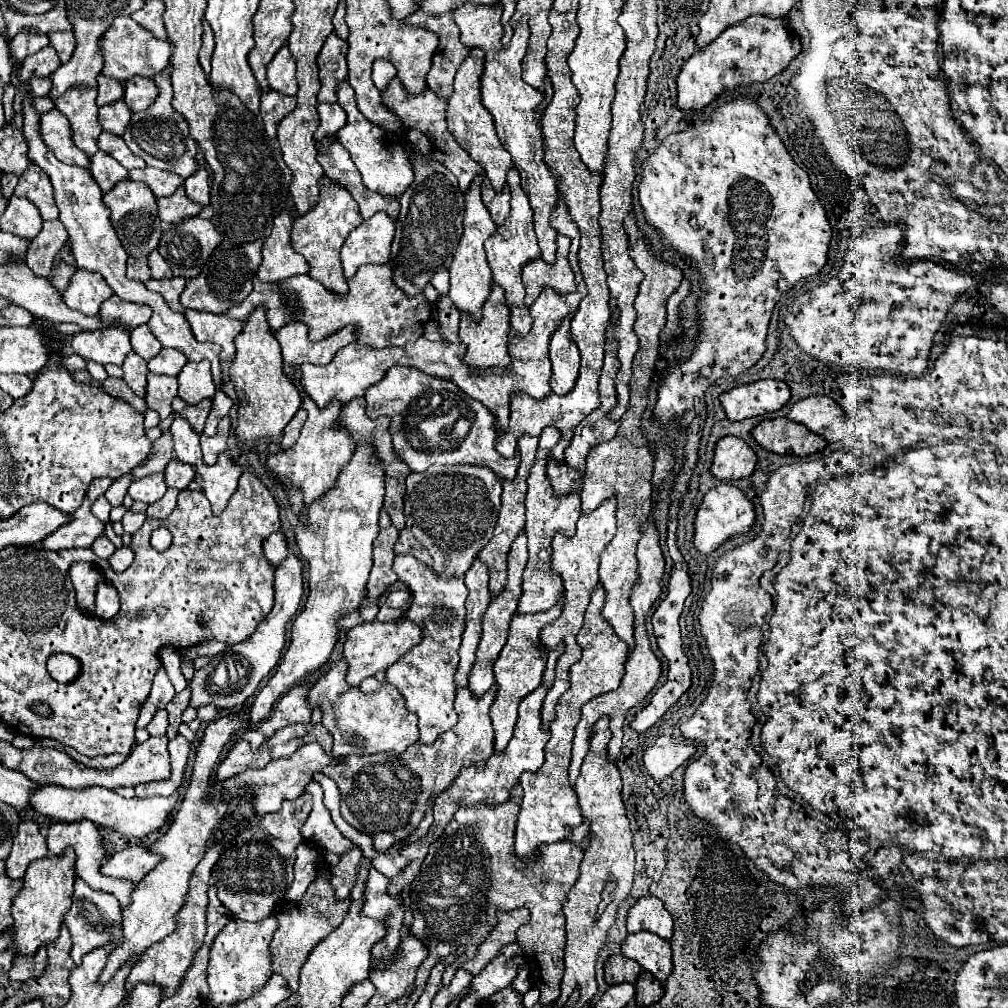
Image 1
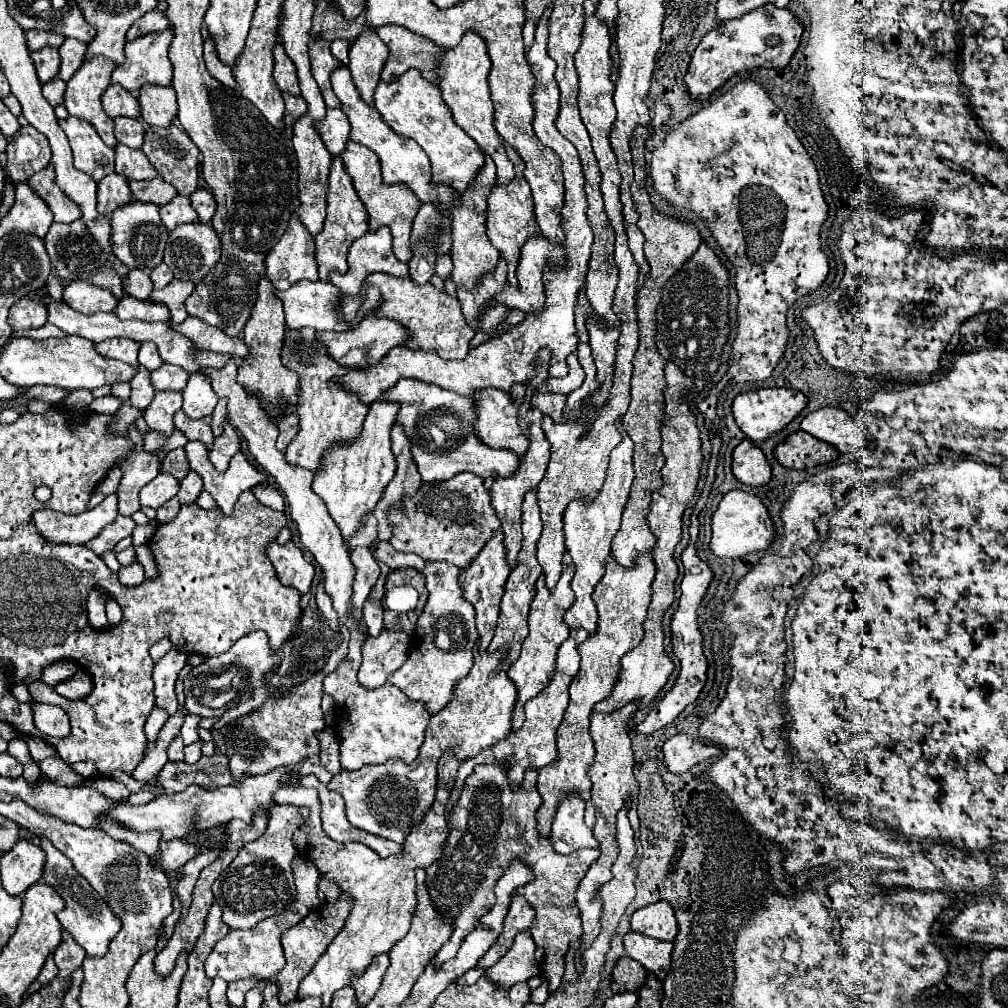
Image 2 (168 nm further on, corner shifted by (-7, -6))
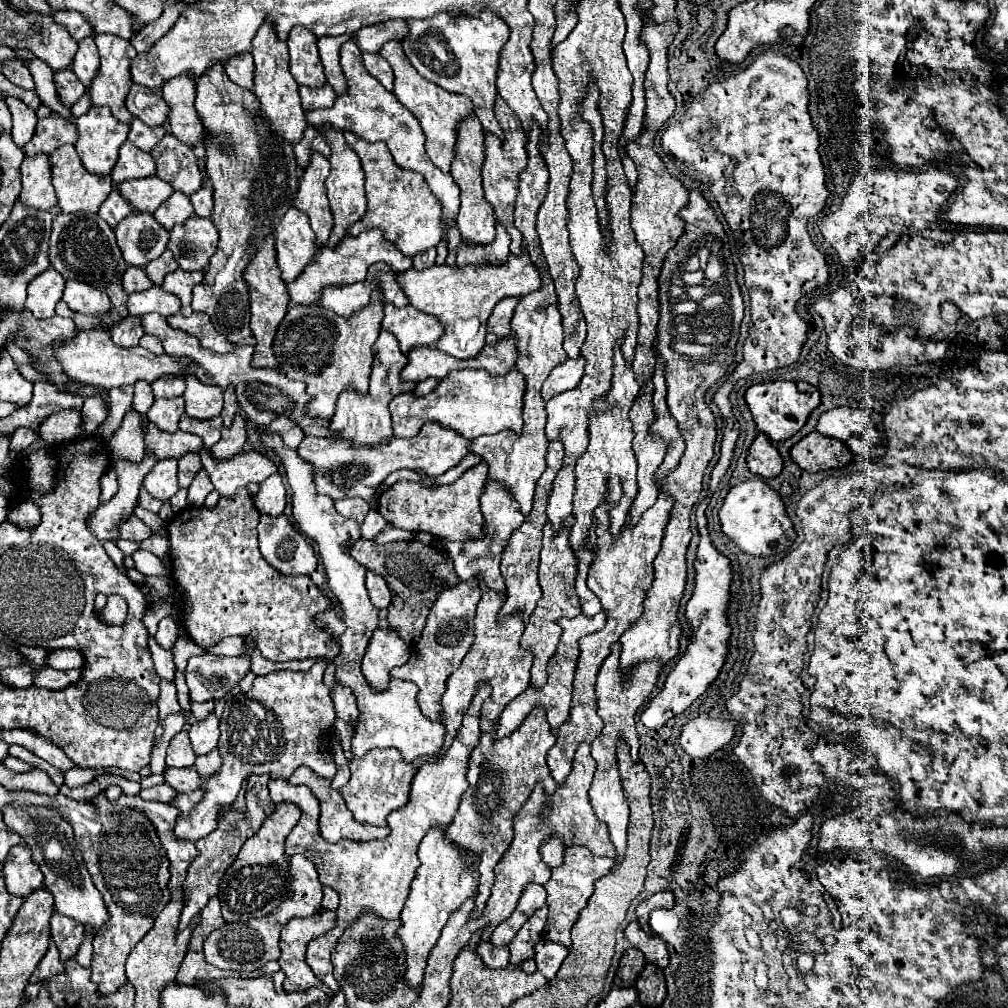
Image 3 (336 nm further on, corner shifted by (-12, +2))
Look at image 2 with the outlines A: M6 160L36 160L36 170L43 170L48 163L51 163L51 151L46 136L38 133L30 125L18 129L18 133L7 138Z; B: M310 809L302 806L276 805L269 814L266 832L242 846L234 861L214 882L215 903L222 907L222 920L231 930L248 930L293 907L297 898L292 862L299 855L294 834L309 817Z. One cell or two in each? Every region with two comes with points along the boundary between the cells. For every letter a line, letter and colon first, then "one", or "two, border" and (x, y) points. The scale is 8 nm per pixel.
A: one
B: one

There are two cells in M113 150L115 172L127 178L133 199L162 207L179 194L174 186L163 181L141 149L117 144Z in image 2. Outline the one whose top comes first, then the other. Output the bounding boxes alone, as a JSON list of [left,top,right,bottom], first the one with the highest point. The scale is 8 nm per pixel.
[[113,144,159,181],[129,175,179,207]]

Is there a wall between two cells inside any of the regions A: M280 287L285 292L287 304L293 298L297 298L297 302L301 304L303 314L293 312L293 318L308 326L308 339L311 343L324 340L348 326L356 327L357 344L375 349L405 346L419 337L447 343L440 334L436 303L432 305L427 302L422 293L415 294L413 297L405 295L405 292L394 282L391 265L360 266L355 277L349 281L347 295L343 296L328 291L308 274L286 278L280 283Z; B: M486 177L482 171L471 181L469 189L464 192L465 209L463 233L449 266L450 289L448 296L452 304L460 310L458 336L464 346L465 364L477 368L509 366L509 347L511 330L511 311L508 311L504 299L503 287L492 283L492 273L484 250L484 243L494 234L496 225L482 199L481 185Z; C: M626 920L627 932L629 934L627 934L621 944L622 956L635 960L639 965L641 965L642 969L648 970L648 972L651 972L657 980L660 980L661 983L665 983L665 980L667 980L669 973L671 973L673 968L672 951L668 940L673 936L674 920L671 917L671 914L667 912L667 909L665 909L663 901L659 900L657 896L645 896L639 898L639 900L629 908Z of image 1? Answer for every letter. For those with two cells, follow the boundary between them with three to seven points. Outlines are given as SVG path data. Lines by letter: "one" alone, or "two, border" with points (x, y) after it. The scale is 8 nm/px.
A: one
B: two, border (491, 282), (490, 291), (482, 303), (480, 318), (475, 319), (462, 310), (460, 311)
C: two, border (629, 933), (647, 929), (667, 940)

